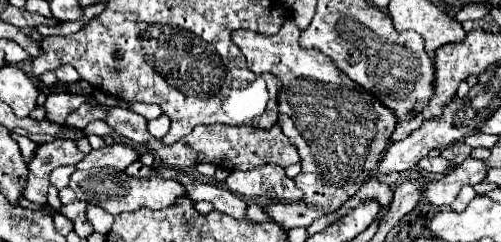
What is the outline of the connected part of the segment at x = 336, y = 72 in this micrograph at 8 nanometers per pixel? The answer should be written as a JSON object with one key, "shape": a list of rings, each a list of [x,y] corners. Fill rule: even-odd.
{"shape":[[[287,16],[281,32],[273,36],[261,36],[259,32],[249,30],[237,30],[233,32],[231,40],[241,48],[243,56],[247,58],[247,68],[251,72],[269,72],[281,80],[281,92],[279,92],[279,126],[283,134],[291,140],[291,144],[297,148],[301,156],[301,174],[297,176],[297,188],[303,190],[303,200],[297,204],[277,203],[264,207],[269,216],[285,226],[309,226],[315,216],[323,216],[327,212],[335,212],[349,196],[353,196],[361,182],[369,180],[373,172],[377,172],[377,164],[381,160],[381,152],[387,148],[389,136],[397,124],[397,118],[389,108],[377,100],[371,92],[365,92],[359,84],[353,84],[349,76],[345,76],[335,64],[331,64],[329,56],[317,52],[317,50],[305,50],[297,42],[297,22],[293,16]]]}

